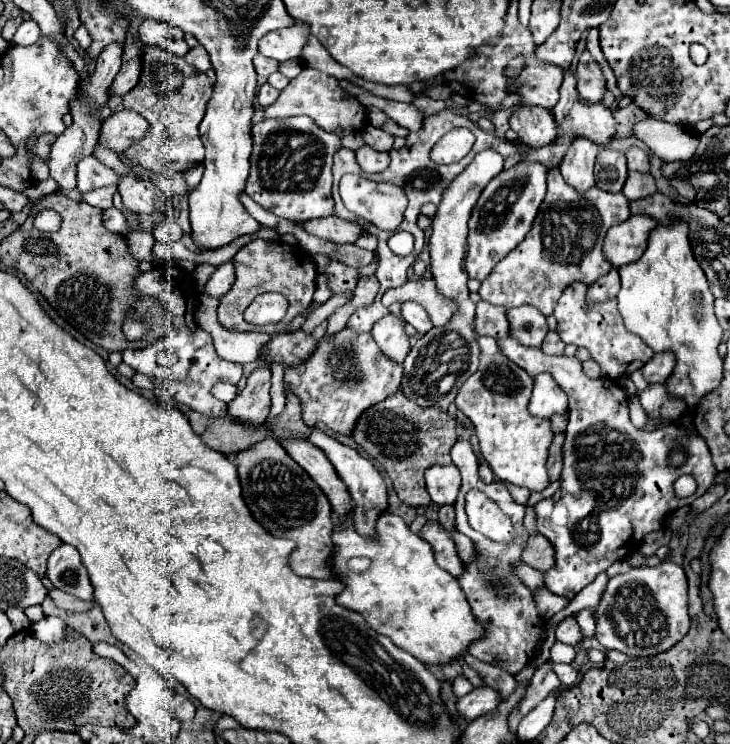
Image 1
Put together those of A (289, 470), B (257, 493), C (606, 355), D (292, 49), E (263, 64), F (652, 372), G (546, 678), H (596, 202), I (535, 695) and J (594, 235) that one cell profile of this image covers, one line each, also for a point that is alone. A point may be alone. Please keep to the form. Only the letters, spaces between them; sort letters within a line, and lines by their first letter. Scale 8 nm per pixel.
A B
C
D
E
F
G I
H J

